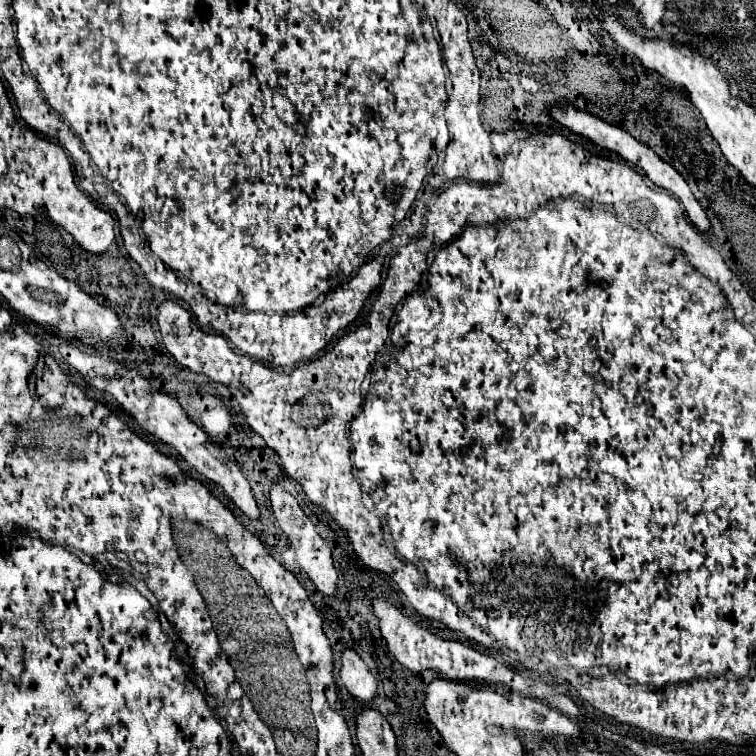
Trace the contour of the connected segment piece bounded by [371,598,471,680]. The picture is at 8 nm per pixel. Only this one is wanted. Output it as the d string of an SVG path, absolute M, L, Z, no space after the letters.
M371 598L371 606L375 610L375 616L379 621L381 636L387 642L389 652L411 672L421 674L423 670L437 670L443 678L449 680L467 680L471 676L471 656L467 654L467 646L455 640L443 640L423 626L419 626L415 620L407 618L393 602L385 598Z

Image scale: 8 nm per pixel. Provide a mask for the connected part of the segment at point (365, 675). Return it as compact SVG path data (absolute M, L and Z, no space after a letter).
M345 648L341 654L341 670L339 678L345 684L345 688L359 700L373 700L375 690L377 690L377 680L369 672L367 664L357 656L355 650Z

